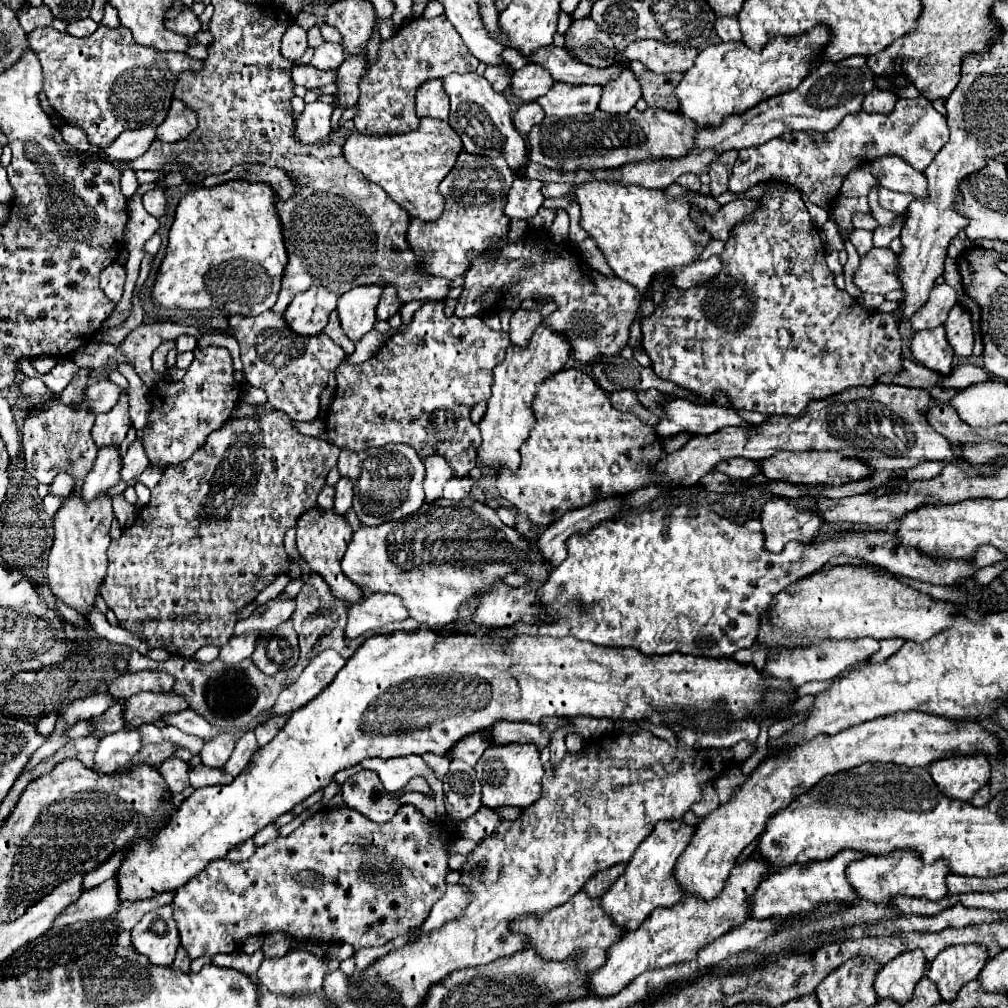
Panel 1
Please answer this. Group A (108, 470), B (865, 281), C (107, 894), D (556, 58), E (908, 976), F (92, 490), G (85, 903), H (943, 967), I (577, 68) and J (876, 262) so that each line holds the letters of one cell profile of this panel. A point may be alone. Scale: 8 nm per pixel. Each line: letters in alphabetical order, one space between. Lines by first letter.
A F
B J
C G
D I
E
H

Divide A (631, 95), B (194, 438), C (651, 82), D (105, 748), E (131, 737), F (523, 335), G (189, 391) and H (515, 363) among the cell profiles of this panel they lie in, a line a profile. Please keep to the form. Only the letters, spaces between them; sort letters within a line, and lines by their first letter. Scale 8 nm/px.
A
B G
C
D E
F
H

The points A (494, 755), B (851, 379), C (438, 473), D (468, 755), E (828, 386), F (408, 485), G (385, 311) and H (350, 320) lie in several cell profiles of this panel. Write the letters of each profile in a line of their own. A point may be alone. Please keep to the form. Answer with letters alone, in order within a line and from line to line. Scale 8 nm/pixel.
A
B E
C
D
F
G
H

